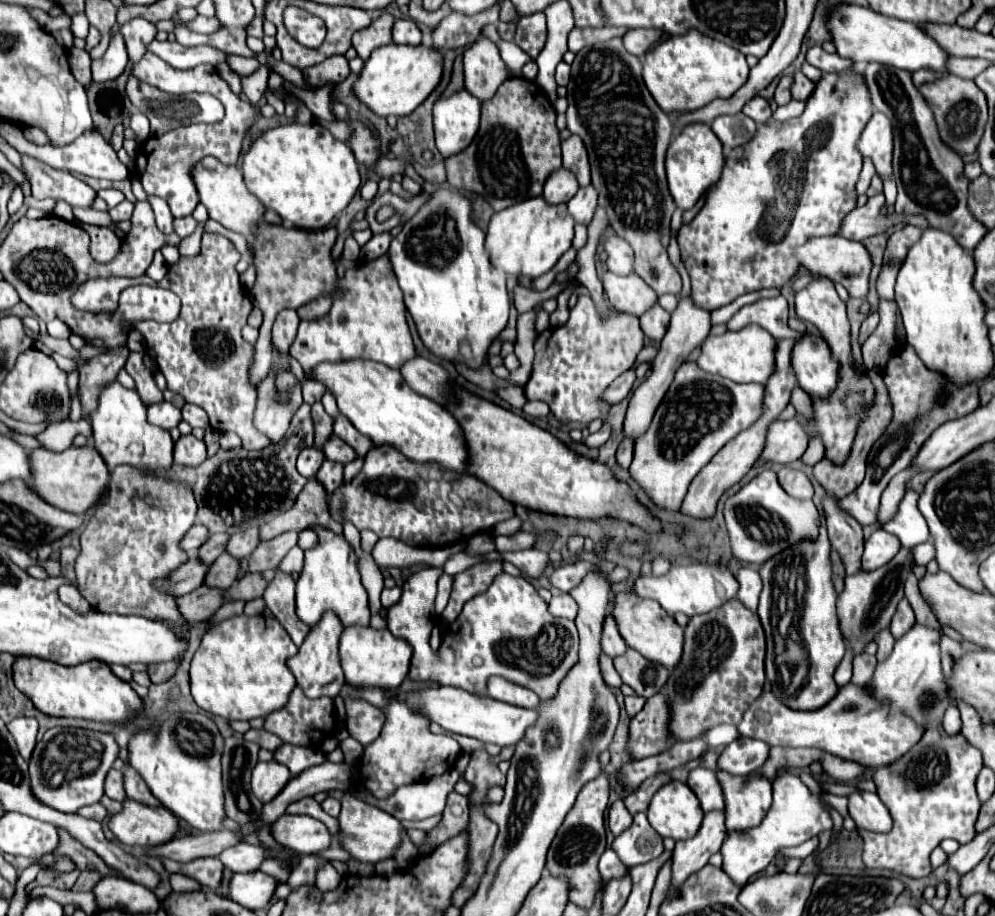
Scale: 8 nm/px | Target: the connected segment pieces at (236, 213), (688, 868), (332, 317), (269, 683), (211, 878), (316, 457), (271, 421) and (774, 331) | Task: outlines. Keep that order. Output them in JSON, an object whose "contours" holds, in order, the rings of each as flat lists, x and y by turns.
{"contours":[[[206,157,206,159,200,159,192,171,190,171,194,183,196,183,196,191,198,191,198,197,200,197,200,203,208,209,210,213,210,219,222,223,224,227,232,229,232,231,238,231,242,233,246,239,252,239,252,227,256,227,258,221,262,221,262,215,264,215,264,207,262,203,250,195,250,191,246,189,244,185,244,179,242,179,242,173,232,167,232,165,224,165,220,163,218,159,214,157]],[[722,809,704,815,700,831,694,835,694,839,676,843,676,849,672,853,674,865,672,865,672,885,668,897,674,897,678,887,692,873,700,871,708,863,710,855,720,851,724,839,726,839,726,827,724,827,724,809]],[[384,255,364,261,360,269,348,269,346,275,338,279,332,309,324,317,300,321,290,355,300,361,306,373,322,361,372,359,392,369,400,369,406,361,414,359,416,351,406,323,406,307,390,267,390,257]],[[272,615,230,617,210,627,194,653,190,667,192,697,200,709,228,721,266,717,288,703,296,679,290,673,286,659,296,655,296,651,298,647]],[[204,857,204,859,194,859,188,863,174,863,172,859,162,859,162,865,166,867,168,873,182,873,192,879,196,879,202,887,208,889,218,889,222,883,222,861,218,857]],[[308,447,308,449,302,449,300,455,298,455,298,473,304,475,304,477,314,477,316,471,320,469,320,465,324,463,324,455,322,455,322,449,318,447]],[[266,377,260,387,258,387,258,403,256,403,256,413,254,413,254,427,258,427,258,431,264,431,268,435,268,439,274,443,278,443,290,425,292,415,298,411,298,407,302,405,302,387,294,387,288,391,290,399,286,403,276,403,274,401,274,377]],[[778,295,778,297,772,297,772,299,758,299,756,303,742,307,728,321,728,329,736,331,736,329,742,329,750,323,756,323,776,339,788,339,788,337,796,339,796,337,800,337,796,331,792,331,788,327,786,321,788,321,788,301,782,295]]]}

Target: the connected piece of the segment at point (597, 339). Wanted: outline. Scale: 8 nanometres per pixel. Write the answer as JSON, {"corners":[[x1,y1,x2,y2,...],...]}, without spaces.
{"corners":[[588,295,578,297,576,307,570,311,570,319,566,325,562,327,550,327,544,333,538,335,536,339,536,357,534,357,534,369,530,375,530,381,524,385,524,395,530,401,544,401,550,405,552,415,560,421,560,423,570,423,570,421,578,421,578,423,590,423,596,417,600,417,602,413,606,413,606,409,600,403,600,397,604,393,604,389,624,371,628,371,636,359,636,355,642,351,644,347,644,333,640,329,640,323,634,315,624,315,624,313,610,313,610,317,606,321,602,321,594,309,594,301]]}

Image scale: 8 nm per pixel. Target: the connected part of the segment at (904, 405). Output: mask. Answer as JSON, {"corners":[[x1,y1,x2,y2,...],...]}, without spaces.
{"corners":[[904,345,896,351,896,355,888,361,884,369,884,383,890,391,890,401,894,407,894,417,890,427,884,431,882,439,876,441,872,447,872,453,868,457,868,467,866,467,866,479,862,485,840,499,838,507,840,511,848,513,854,517,862,527,874,525,876,515,878,515,878,505,880,505,880,495,886,489,888,481,898,475,902,469,906,469,918,455,920,447,924,441,946,421,964,417,972,413,978,405,978,387,976,383,970,383,964,389,956,389,954,383,950,383,946,377,942,377,936,371,930,371,914,353,910,345]]}

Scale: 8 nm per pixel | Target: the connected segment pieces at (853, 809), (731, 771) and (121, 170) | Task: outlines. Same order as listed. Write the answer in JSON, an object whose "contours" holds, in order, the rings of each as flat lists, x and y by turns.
{"contours":[[[854,793,848,797,848,811,850,817,856,821,858,829,874,831,874,833,886,833,892,827,892,817,886,805,880,801,876,793]],[[738,737,730,743,718,757,718,769,734,777,746,777,750,771,756,771,768,759,770,747,764,741,750,737]],[[94,129,82,137,78,137,76,141,72,141,70,145,64,147,56,147,54,151,30,151,28,155,32,155,34,159,54,167,54,169,66,169,66,171,76,171,88,177,96,177,96,179,108,179,108,181,124,181,130,177,128,169,124,163,120,163,120,159,116,157,116,151,110,147,108,141,104,141,104,137]]]}

